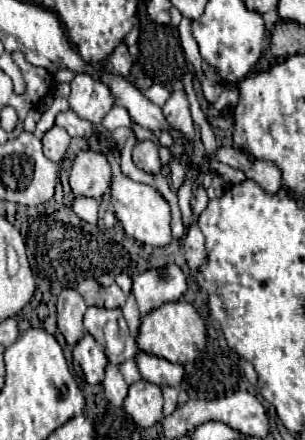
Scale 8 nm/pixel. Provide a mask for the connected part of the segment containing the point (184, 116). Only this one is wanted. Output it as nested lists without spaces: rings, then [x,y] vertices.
[[[175,87],[173,89],[173,95],[163,105],[163,115],[165,115],[165,119],[167,119],[171,129],[181,131],[181,135],[187,141],[195,139],[195,127],[193,127],[193,121],[191,121],[189,101],[187,101],[187,95],[185,95],[183,87]]]

